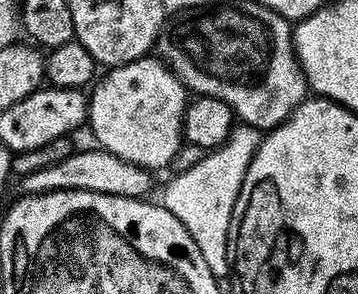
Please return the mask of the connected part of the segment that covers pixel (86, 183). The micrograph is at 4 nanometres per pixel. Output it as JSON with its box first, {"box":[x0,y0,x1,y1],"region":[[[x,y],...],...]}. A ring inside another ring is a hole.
{"box":[20,148,153,199],"region":[[[95,148],[96,150],[80,150],[77,154],[68,154],[61,162],[52,162],[41,170],[32,170],[20,186],[25,195],[49,194],[52,190],[85,190],[86,192],[98,192],[110,196],[122,196],[123,198],[143,199],[144,194],[152,186],[153,175],[143,166],[135,166],[132,162],[122,160],[114,156],[108,150]]]}

